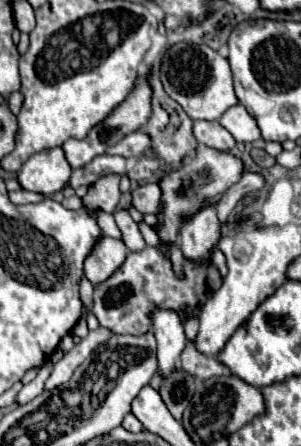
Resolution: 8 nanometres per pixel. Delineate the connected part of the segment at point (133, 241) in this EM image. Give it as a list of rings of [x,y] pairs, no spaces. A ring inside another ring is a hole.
[[[121,210],[121,212],[115,212],[113,214],[119,230],[121,230],[121,236],[123,236],[123,244],[127,246],[129,252],[141,252],[141,248],[145,248],[145,240],[143,236],[139,234],[139,228],[135,224],[135,220],[129,216],[127,210]]]

